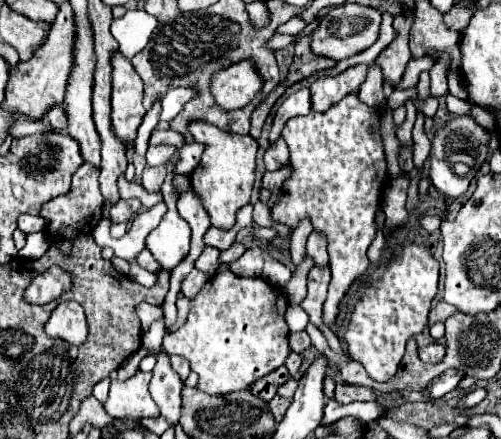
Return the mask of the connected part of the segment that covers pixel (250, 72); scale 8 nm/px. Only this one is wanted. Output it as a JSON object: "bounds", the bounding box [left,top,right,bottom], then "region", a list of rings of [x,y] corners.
{"bounds":[209,58,263,110],"region":[[[249,58],[213,72],[209,88],[223,110],[235,110],[251,104],[261,94],[263,84],[263,76]]]}

